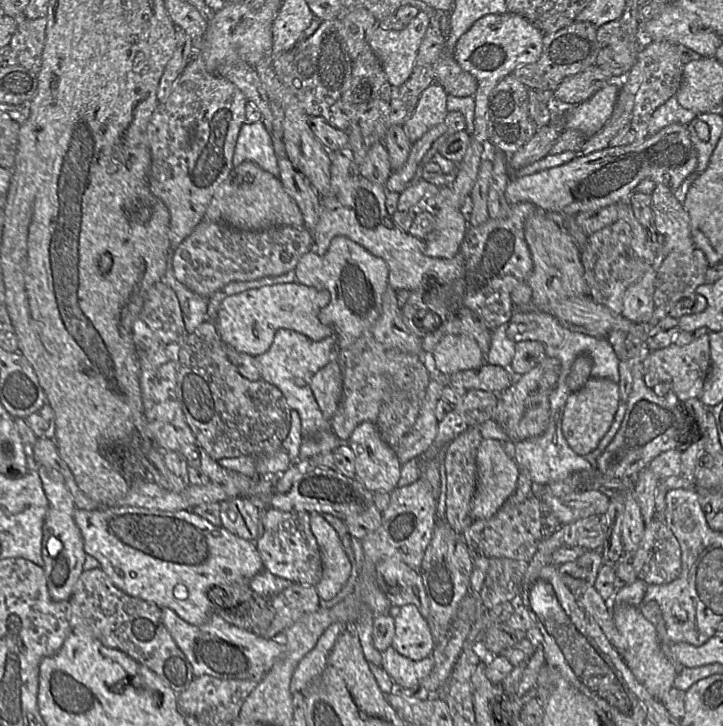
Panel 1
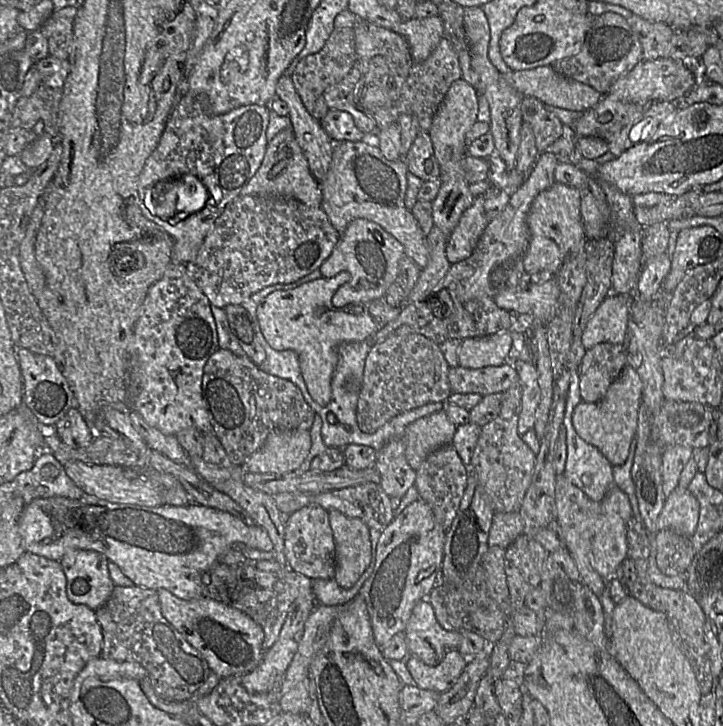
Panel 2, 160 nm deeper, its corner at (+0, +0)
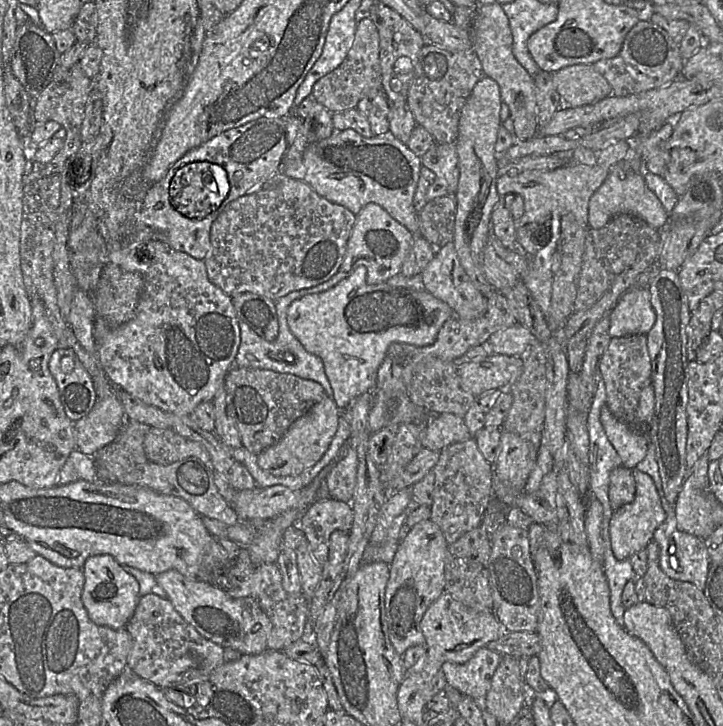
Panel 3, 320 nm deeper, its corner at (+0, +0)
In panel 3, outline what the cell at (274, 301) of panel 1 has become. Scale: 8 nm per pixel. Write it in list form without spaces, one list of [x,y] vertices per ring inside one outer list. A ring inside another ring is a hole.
[[[359,266],[354,269],[345,279],[340,281],[337,285],[331,289],[303,296],[293,301],[287,310],[287,322],[293,335],[301,342],[304,348],[309,352],[320,357],[324,364],[325,373],[329,379],[332,388],[332,398],[337,404],[338,408],[344,409],[358,396],[373,391],[377,384],[378,370],[387,356],[387,350],[393,343],[404,343],[413,345],[416,347],[425,347],[435,342],[437,335],[442,328],[443,324],[453,316],[455,313],[453,309],[442,300],[436,298],[428,291],[414,290],[405,287],[396,287],[389,284],[389,281],[385,281],[379,284],[369,285],[366,283],[367,269],[364,266]]]

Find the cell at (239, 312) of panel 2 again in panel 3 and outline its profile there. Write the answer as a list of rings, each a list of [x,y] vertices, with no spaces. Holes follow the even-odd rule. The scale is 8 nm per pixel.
[[[251,292],[237,293],[231,297],[239,323],[246,324],[267,341],[276,338],[279,319],[275,300]]]

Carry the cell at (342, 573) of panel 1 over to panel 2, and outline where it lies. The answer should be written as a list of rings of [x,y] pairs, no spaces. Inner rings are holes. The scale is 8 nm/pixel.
[[[329,511],[336,549],[334,579],[343,588],[352,587],[374,557],[370,528],[359,518]]]

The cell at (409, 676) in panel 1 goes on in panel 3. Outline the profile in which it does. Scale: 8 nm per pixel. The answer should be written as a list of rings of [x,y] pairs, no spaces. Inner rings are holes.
[[[480,648],[463,664],[446,662],[441,666],[446,686],[479,702],[483,702],[491,688],[492,677],[503,655]]]

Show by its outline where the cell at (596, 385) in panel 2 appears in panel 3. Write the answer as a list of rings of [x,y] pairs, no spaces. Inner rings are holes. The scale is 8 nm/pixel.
[[[646,335],[612,339],[600,358],[597,374],[605,385],[608,410],[617,419],[648,434],[651,422],[642,422],[639,419],[641,393],[646,387],[652,385],[652,362],[648,353]]]

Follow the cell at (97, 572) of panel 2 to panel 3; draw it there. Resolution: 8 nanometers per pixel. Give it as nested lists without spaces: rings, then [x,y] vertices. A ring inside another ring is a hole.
[[[108,554],[89,557],[82,571],[85,576],[82,602],[91,620],[97,625],[113,629],[125,628],[141,597],[137,579]]]

